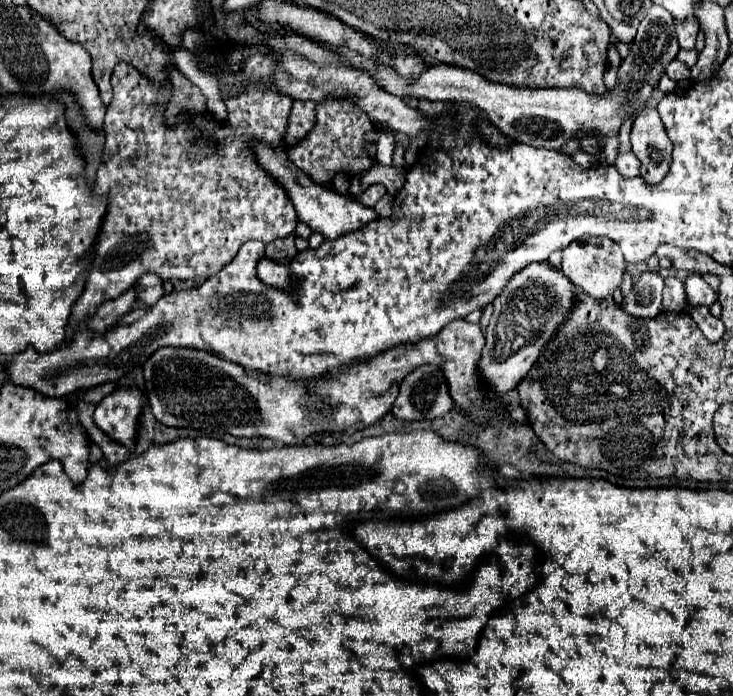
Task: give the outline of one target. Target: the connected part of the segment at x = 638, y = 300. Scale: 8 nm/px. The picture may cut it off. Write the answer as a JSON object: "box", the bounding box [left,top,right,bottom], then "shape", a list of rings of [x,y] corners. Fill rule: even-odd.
{"box":[623,272,663,318],"shape":[[[647,272],[623,298],[623,310],[635,318],[655,318],[663,312],[661,306],[663,278],[657,272]]]}

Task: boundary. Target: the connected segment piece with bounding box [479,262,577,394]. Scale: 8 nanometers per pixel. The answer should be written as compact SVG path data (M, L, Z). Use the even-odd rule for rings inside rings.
M535 262L511 276L501 294L493 300L493 316L485 330L487 344L481 354L479 370L485 382L505 394L529 374L545 346L557 336L577 304L577 286L549 262Z

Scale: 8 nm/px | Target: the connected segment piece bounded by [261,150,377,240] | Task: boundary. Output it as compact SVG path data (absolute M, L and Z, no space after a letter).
M261 150L261 166L265 166L269 174L277 174L277 178L285 182L285 188L289 190L289 196L293 196L293 202L297 206L297 216L301 218L301 222L307 224L313 232L323 234L327 240L335 240L341 238L343 234L357 232L361 226L367 226L377 218L373 208L361 206L357 200L341 196L331 188L317 186L307 174L297 174L297 170L293 170L293 166L285 162L285 154L277 154L277 150Z

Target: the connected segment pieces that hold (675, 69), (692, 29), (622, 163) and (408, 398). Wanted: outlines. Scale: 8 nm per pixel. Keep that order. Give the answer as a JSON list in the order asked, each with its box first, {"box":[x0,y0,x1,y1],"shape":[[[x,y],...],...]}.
[{"box":[665,58,689,82],"shape":[[[675,58],[675,60],[667,66],[665,74],[667,74],[671,80],[679,82],[679,80],[687,80],[687,78],[689,78],[689,68],[687,68],[683,62],[679,62],[679,60]]]},{"box":[675,18,699,50],"shape":[[[689,18],[689,22],[677,22],[675,20],[675,26],[677,26],[679,46],[685,48],[685,50],[693,50],[695,48],[695,38],[697,38],[697,32],[699,32],[697,22],[693,22],[693,18]]]},{"box":[615,152,639,178],"shape":[[[627,152],[627,154],[619,156],[617,162],[615,162],[615,168],[617,168],[617,172],[623,178],[635,178],[635,176],[639,176],[639,162],[637,162],[633,152]]]},{"box":[391,366,453,420],"shape":[[[437,366],[415,368],[399,386],[399,396],[391,414],[399,420],[433,420],[445,416],[453,408],[447,382]]]}]

